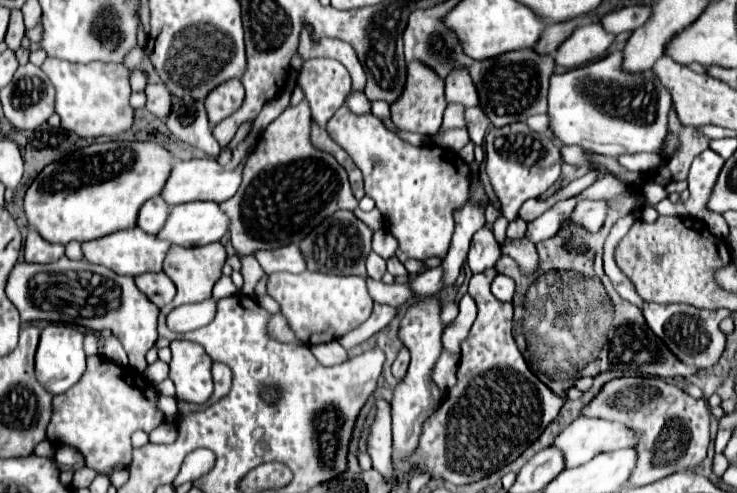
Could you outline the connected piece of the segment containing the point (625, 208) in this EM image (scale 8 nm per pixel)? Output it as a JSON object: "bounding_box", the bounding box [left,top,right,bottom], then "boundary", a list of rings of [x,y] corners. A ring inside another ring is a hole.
{"bounding_box":[495,176,699,398],"boundary":[[[619,176],[615,178],[627,190],[617,198],[607,200],[607,218],[597,234],[589,234],[587,230],[577,230],[573,226],[573,230],[561,230],[553,238],[539,242],[539,268],[529,276],[509,256],[501,256],[495,264],[499,274],[511,276],[515,280],[513,332],[521,332],[515,334],[518,347],[524,352],[524,358],[537,378],[561,398],[563,392],[573,386],[573,380],[581,374],[581,368],[579,364],[553,360],[555,356],[599,356],[599,372],[613,368],[613,364],[623,372],[653,374],[659,378],[689,378],[699,372],[699,368],[683,364],[665,346],[665,342],[661,342],[661,338],[651,332],[641,310],[627,300],[621,300],[607,276],[601,274],[603,242],[611,226],[617,222],[617,218],[641,208],[637,202],[637,190],[633,190],[631,184],[625,184]],[[519,298],[525,298],[523,306]],[[520,338],[525,340],[524,345],[521,345]]]}

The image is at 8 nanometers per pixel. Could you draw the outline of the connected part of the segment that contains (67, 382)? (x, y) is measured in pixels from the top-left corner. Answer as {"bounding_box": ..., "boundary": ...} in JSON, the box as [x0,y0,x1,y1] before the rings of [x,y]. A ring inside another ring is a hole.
{"bounding_box":[35,322,85,394],"boundary":[[[52,322],[43,328],[35,356],[35,370],[37,380],[51,394],[61,394],[79,382],[79,378],[85,372],[85,352],[83,352],[83,332],[76,324]]]}

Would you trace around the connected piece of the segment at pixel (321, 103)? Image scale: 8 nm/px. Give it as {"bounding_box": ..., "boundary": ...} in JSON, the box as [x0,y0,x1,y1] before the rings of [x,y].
{"bounding_box":[297,58,351,128],"boundary":[[[313,58],[299,70],[297,86],[311,104],[313,120],[325,128],[327,120],[341,108],[351,90],[351,78],[343,64],[329,58]]]}

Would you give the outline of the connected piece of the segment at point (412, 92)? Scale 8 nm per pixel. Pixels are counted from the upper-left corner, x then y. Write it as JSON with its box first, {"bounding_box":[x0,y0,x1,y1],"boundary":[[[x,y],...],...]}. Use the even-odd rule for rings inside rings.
{"bounding_box":[391,60,445,136],"boundary":[[[419,60],[407,64],[407,84],[401,92],[401,100],[391,104],[391,120],[409,132],[419,132],[423,136],[433,136],[441,128],[443,110],[445,110],[445,84],[431,68],[425,68]]]}

